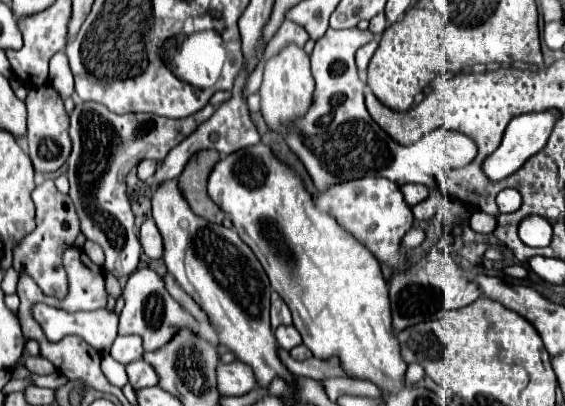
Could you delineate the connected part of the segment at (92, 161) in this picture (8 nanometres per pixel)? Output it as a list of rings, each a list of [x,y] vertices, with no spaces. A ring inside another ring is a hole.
[[[80,101],[70,113],[72,155],[68,159],[70,197],[80,215],[80,227],[86,239],[98,243],[106,253],[104,269],[114,277],[128,277],[140,261],[140,243],[134,231],[134,213],[126,193],[126,175],[142,159],[164,159],[182,139],[214,113],[212,105],[186,119],[166,119],[146,113],[116,115],[102,103]]]

